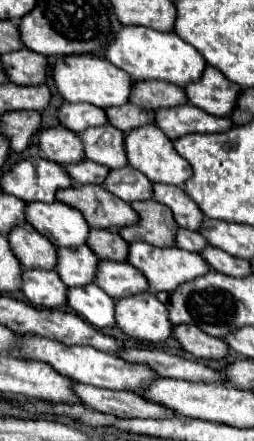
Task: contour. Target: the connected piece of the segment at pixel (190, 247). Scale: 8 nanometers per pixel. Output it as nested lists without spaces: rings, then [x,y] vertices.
[[[180,228],[180,230],[176,230],[176,246],[182,250],[188,250],[188,252],[200,252],[204,246],[208,246],[208,242],[204,238],[200,238],[198,232]]]

